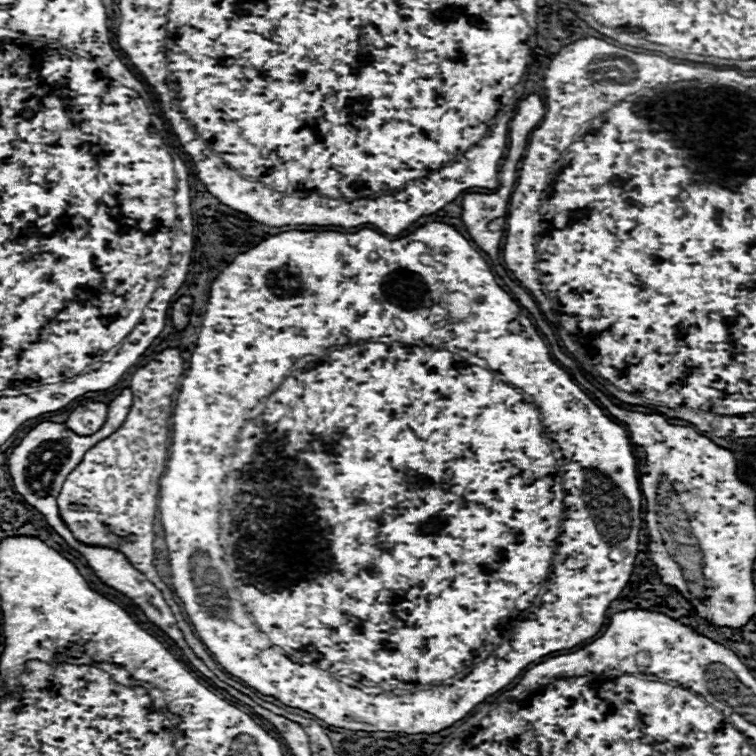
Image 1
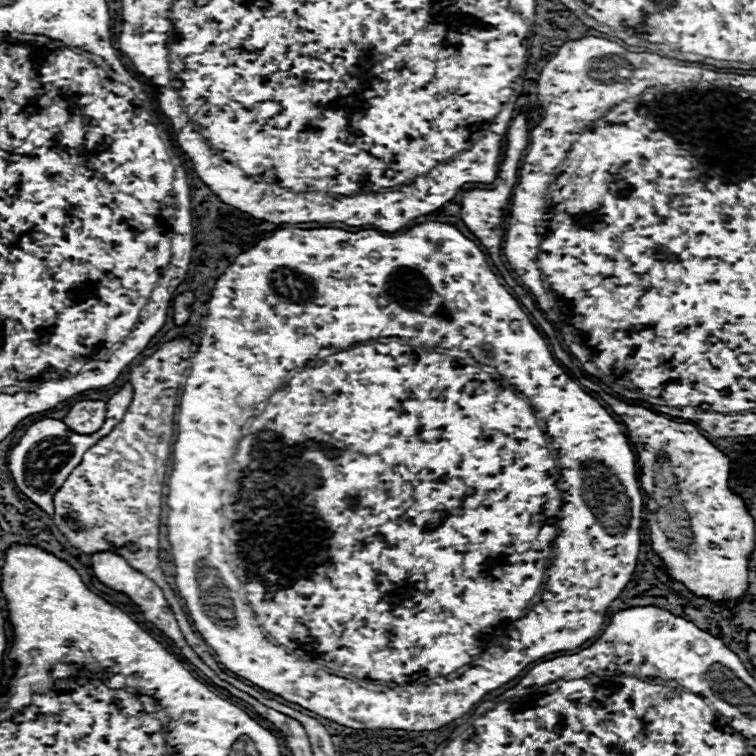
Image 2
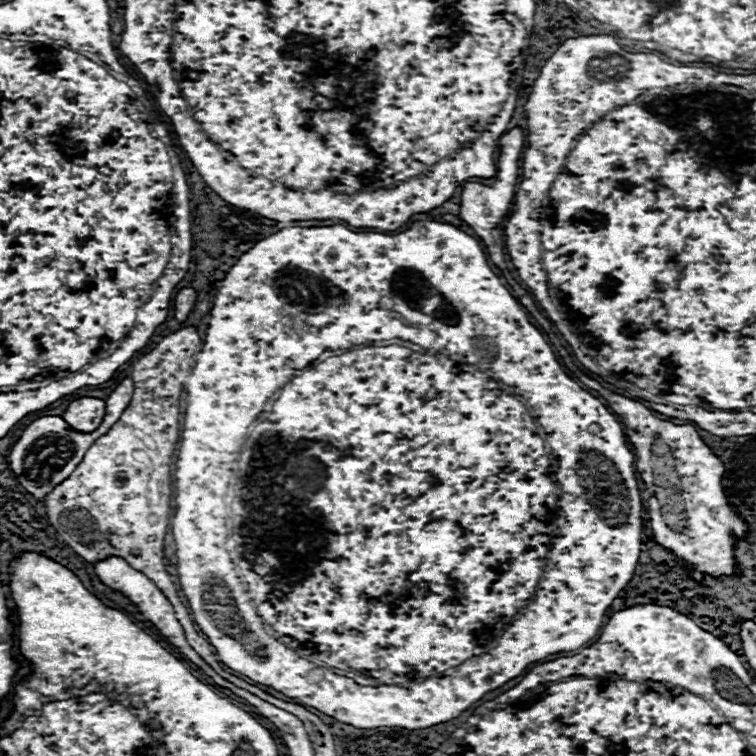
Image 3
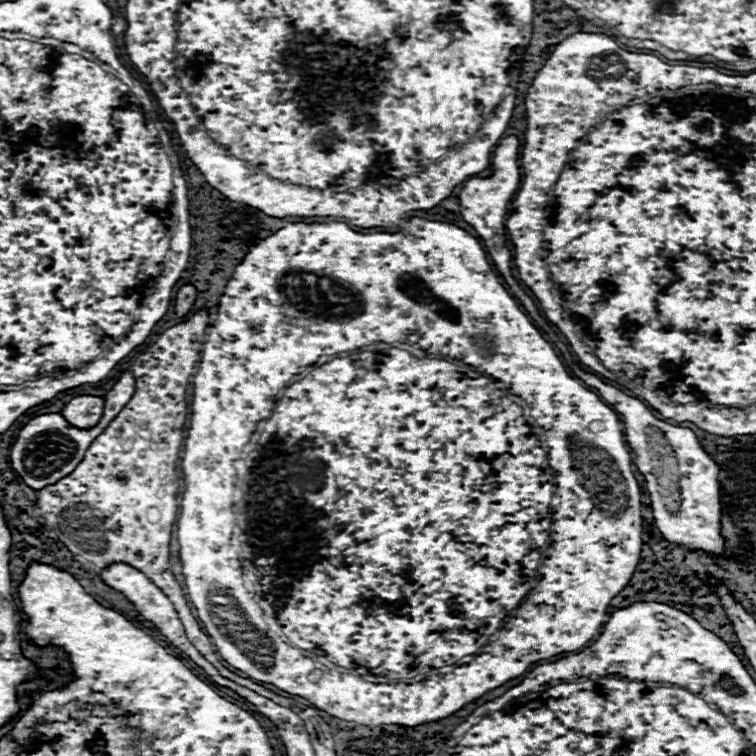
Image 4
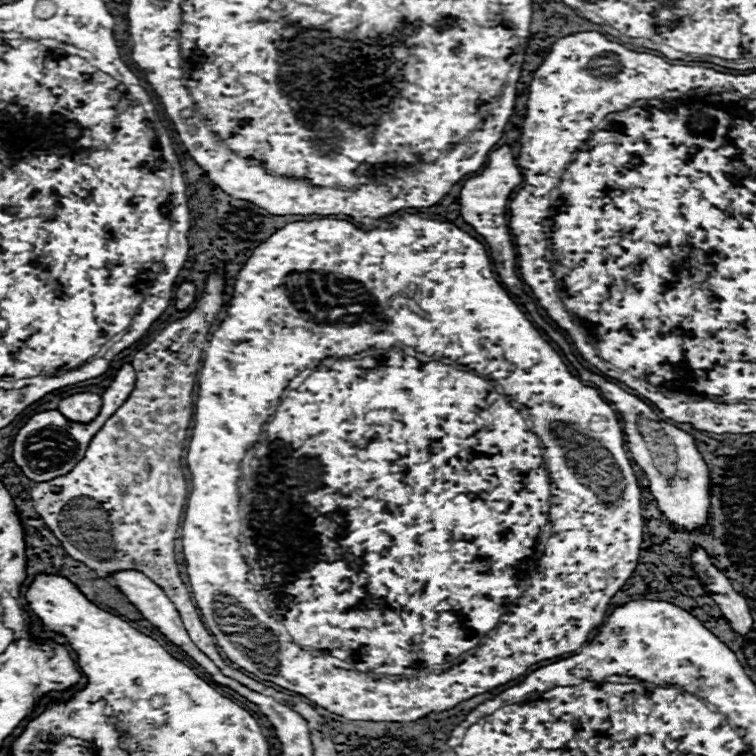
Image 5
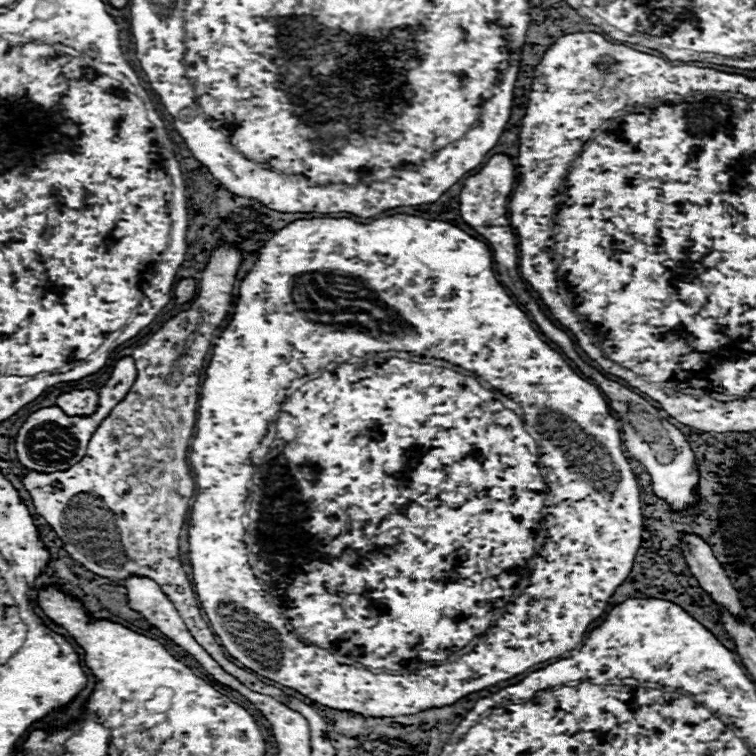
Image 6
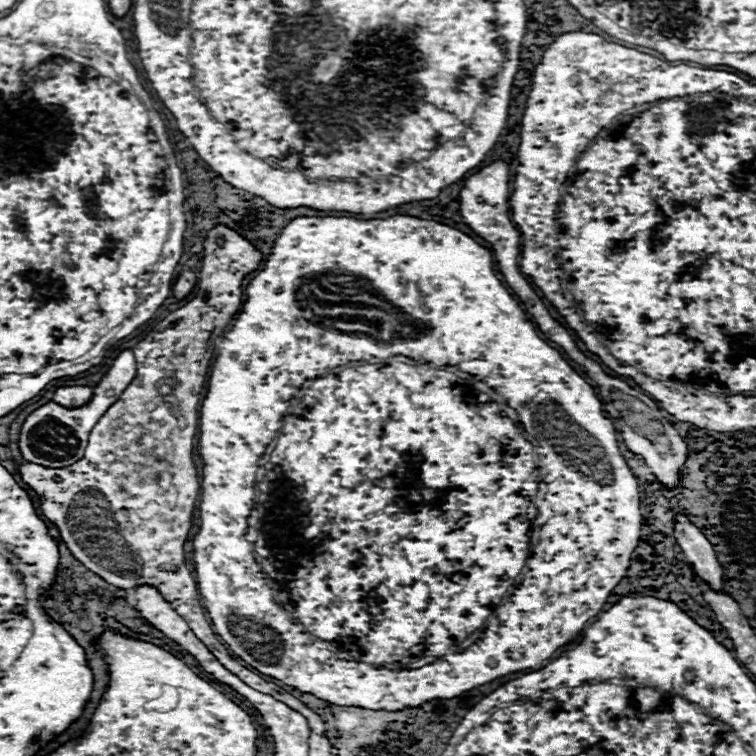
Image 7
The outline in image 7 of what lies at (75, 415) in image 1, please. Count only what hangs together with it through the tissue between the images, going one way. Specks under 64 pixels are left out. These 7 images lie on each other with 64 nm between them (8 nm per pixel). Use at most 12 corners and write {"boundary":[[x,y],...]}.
{"boundary":[[60,386],[54,402],[70,408],[92,398],[90,386]]}

